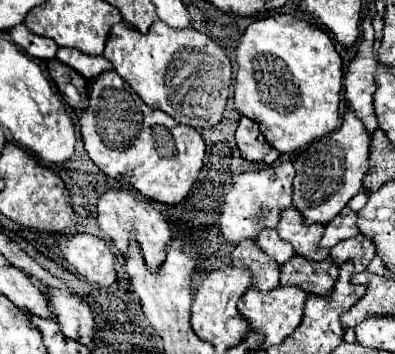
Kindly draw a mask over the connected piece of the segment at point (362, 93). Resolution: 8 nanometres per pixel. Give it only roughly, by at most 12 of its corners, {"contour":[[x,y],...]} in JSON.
{"contour":[[370,16],[344,72],[344,96],[370,134],[376,56]]}

